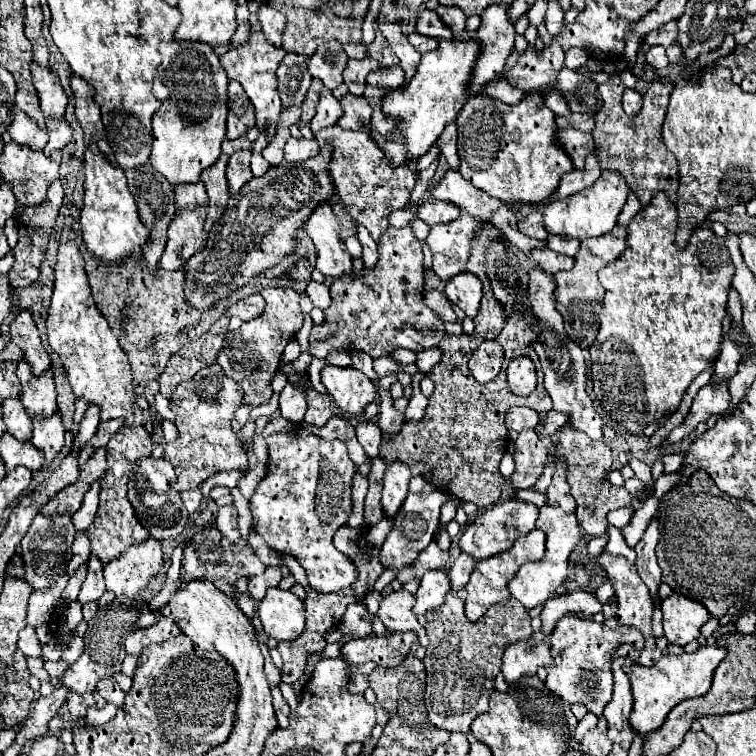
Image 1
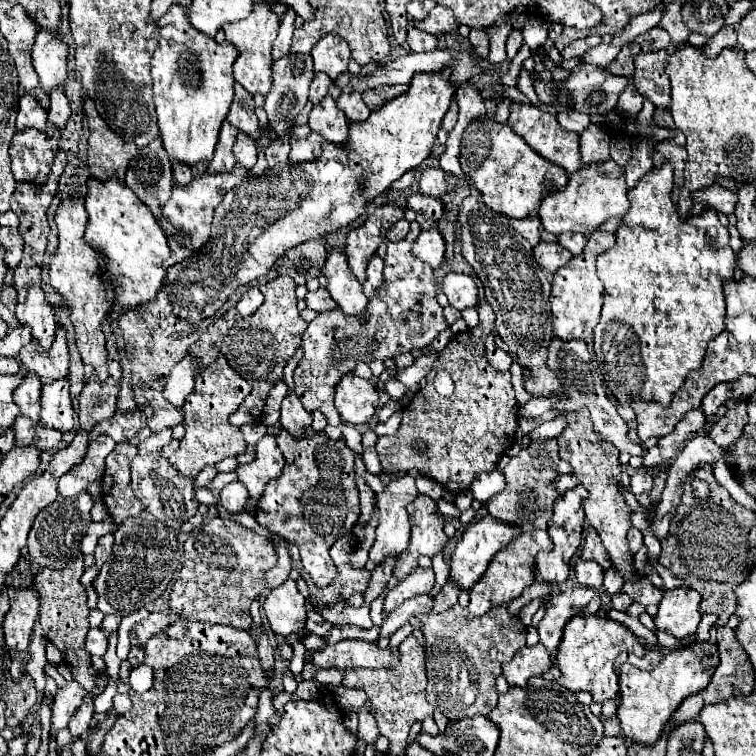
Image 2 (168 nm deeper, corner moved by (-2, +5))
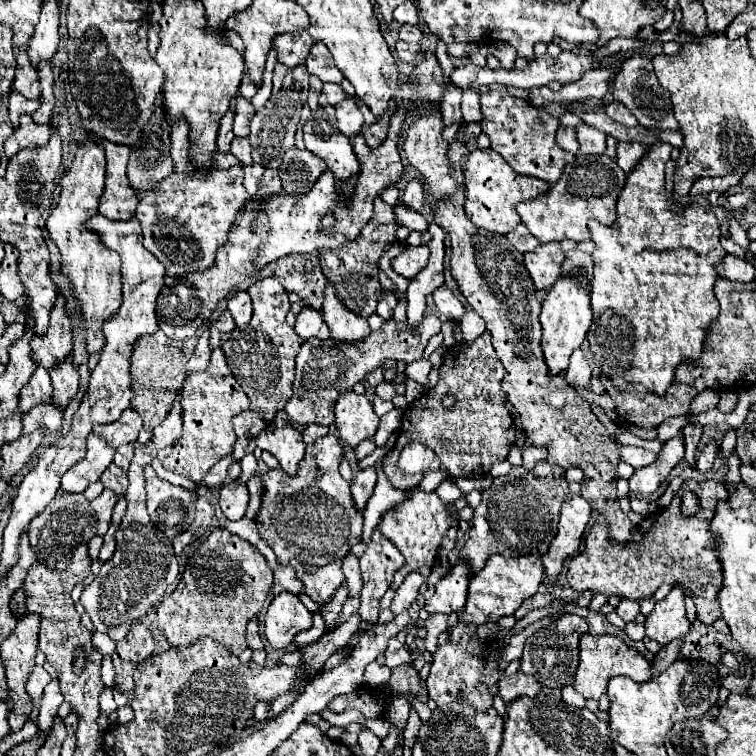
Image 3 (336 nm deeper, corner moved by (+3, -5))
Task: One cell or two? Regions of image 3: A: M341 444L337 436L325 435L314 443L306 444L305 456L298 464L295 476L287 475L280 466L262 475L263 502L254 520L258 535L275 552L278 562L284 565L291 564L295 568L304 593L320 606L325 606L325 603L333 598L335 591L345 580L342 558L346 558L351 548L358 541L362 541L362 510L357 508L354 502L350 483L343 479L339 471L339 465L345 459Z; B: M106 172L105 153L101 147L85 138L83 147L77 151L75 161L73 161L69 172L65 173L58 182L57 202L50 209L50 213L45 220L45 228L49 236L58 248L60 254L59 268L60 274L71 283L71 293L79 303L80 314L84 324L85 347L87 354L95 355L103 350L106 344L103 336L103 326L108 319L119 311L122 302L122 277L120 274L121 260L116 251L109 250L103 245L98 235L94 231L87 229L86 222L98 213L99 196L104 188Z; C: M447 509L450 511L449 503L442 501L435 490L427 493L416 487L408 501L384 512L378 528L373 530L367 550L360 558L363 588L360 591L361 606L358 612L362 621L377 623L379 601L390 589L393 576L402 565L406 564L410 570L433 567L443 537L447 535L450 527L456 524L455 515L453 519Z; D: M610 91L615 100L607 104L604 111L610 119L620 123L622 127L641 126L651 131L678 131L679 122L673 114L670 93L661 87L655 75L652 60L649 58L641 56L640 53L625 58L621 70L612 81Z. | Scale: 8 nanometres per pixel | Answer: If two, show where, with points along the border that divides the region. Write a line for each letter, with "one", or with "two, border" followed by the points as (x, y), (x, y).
A: two, border (341, 560), (334, 559), (331, 562), (314, 568), (308, 568), (295, 559), (289, 563)
B: one
C: two, border (378, 527), (400, 552), (406, 563)
D: two, border (614, 100), (622, 102), (632, 113), (639, 125)

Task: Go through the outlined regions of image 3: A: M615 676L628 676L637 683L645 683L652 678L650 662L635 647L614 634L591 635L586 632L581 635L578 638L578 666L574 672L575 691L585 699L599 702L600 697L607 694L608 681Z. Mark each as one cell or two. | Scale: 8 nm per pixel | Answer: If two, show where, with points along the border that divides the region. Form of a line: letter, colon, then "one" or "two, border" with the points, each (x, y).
A: one

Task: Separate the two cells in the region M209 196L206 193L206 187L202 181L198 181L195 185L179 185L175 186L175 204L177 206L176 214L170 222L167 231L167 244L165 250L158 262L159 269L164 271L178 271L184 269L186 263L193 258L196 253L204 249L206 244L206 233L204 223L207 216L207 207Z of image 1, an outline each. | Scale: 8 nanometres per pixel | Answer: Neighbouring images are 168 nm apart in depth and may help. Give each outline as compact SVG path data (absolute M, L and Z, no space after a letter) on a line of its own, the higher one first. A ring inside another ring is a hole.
M202 181L195 185L175 186L175 204L177 209L197 209L208 207L209 196Z
M205 207L177 209L168 227L165 250L158 262L160 270L173 272L184 269L186 263L204 249L206 216Z

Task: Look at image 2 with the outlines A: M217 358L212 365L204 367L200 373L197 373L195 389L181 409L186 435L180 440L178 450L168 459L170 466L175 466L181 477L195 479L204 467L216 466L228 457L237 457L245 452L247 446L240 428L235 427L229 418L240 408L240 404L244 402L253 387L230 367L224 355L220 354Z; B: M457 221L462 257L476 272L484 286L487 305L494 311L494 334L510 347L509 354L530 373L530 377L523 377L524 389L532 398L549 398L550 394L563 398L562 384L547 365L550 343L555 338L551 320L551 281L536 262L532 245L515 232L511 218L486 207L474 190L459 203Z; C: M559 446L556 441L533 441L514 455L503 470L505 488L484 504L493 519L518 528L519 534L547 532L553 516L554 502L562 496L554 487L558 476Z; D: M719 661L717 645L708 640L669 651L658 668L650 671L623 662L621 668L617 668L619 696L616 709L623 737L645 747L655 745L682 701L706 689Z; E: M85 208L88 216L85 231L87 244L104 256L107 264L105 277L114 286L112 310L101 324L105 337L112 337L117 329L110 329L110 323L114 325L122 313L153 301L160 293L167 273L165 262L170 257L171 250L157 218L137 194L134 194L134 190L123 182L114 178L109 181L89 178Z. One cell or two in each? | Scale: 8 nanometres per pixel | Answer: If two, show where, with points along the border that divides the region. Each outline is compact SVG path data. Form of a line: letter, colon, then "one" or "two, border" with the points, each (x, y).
A: one
B: one
C: one
D: one
E: one

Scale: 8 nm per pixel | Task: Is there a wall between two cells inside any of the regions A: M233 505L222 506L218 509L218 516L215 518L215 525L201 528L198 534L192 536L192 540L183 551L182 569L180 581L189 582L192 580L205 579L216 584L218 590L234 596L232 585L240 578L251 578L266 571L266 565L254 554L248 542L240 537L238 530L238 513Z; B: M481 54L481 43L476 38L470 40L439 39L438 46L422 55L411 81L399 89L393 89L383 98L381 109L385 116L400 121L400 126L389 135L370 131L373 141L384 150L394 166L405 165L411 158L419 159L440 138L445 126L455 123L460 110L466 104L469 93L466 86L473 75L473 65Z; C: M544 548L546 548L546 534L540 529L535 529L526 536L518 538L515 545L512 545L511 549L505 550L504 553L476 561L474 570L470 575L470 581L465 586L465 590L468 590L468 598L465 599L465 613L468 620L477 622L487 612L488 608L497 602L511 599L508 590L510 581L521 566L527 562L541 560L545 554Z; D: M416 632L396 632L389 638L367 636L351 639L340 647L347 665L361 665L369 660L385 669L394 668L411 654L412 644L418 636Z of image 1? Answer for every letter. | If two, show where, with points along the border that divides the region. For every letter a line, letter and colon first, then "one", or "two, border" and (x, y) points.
A: two, border (215, 525), (230, 541), (240, 539)
B: one
C: one
D: one

